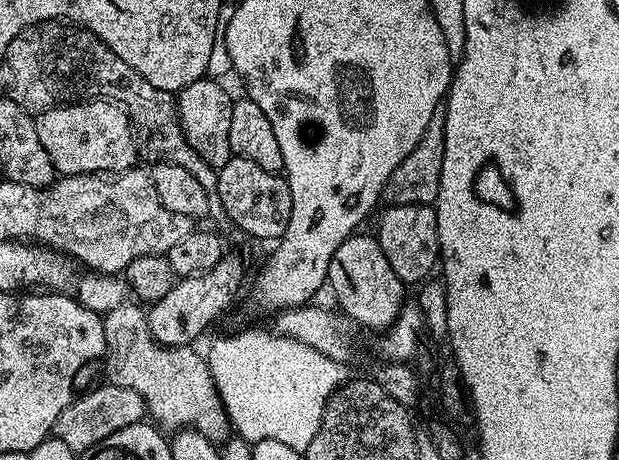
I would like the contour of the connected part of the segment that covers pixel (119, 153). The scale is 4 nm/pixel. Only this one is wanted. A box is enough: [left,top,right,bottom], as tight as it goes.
[36,99,138,176]

